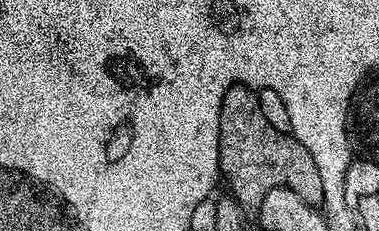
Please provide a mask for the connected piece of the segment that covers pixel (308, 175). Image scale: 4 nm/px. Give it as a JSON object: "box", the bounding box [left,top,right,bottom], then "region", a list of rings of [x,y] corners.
{"box":[219,86,323,207],"region":[[[233,86],[225,93],[221,101],[221,115],[219,116],[219,164],[221,178],[229,181],[231,196],[238,206],[256,207],[263,200],[263,196],[271,188],[285,186],[294,190],[306,204],[320,207],[323,203],[323,180],[319,177],[319,168],[315,168],[315,160],[311,160],[311,152],[299,144],[299,140],[292,133],[284,134],[271,124],[267,124],[267,116],[263,116],[263,108],[257,99],[258,91],[248,86]]]}

